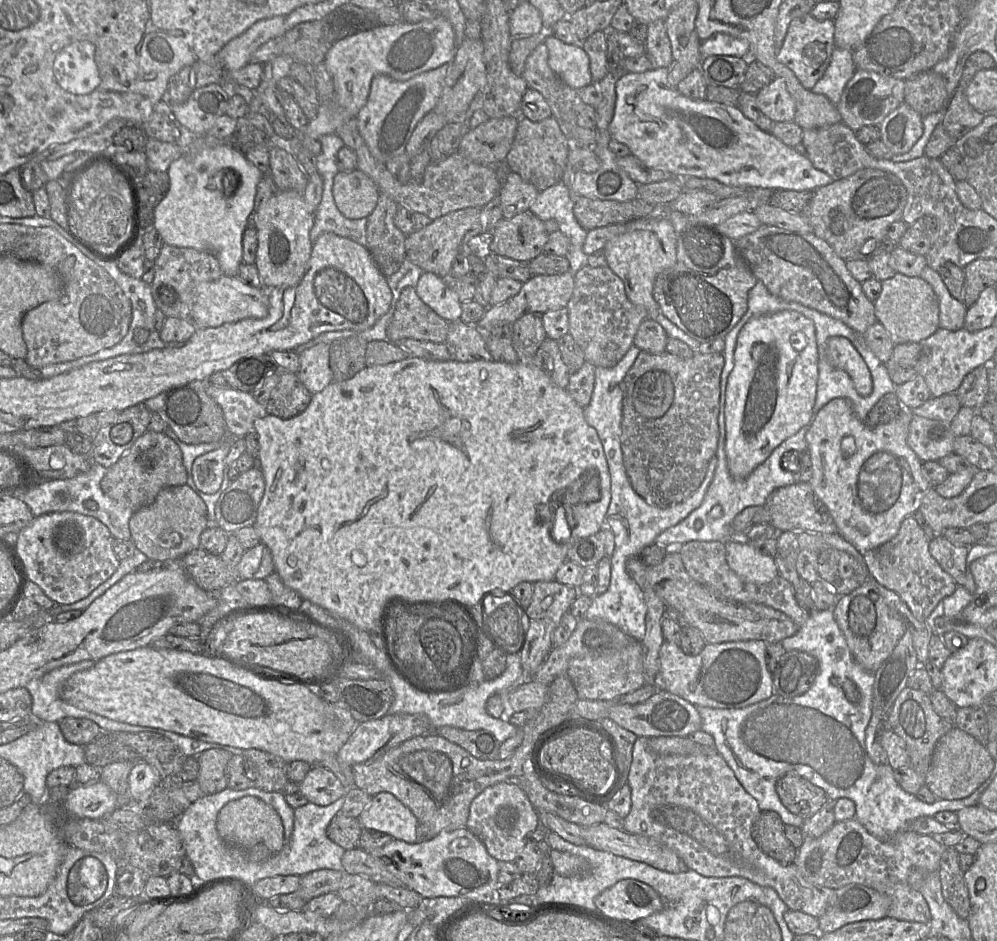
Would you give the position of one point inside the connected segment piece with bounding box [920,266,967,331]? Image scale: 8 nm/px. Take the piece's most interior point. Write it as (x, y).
(952, 312)

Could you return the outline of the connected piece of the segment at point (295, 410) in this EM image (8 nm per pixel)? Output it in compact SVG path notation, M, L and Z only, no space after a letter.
M279 370L279 376L279 382L265 407L268 414L286 420L305 411L312 394L296 373Z

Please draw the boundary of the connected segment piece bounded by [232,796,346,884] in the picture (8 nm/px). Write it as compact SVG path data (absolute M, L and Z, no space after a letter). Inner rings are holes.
M345 796L327 806L318 806L308 802L306 805L294 810L294 828L291 839L283 849L263 862L242 862L241 868L234 868L233 875L244 877L248 883L276 877L298 875L304 876L316 870L330 869L344 872L342 856L346 850L332 842L327 836L327 827L340 812L345 802Z

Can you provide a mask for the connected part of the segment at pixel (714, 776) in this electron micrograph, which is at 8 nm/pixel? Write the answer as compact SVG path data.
M638 737L634 743L632 751L632 764L628 775L628 784L631 788L632 807L629 815L624 818L623 829L631 834L638 834L649 837L663 846L673 850L686 864L688 869L694 870L705 877L742 877L760 886L773 888L788 909L801 911L816 918L821 917L828 907L829 901L834 894L834 890L827 887L817 887L807 883L799 874L799 870L795 863L784 865L766 855L757 845L752 837L752 827L758 818L761 810L759 809L757 801L744 789L741 783L736 778L734 772L724 760L722 755L715 749L710 748L710 751L700 755L657 755L650 751L648 746L648 737Z

